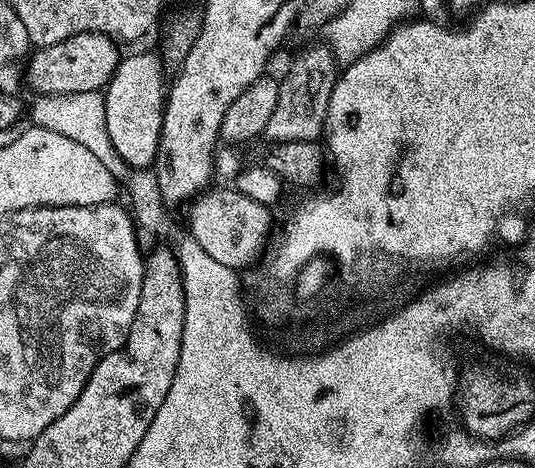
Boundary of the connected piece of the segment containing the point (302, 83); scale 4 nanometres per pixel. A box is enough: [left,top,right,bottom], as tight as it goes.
[266,47,340,140]

